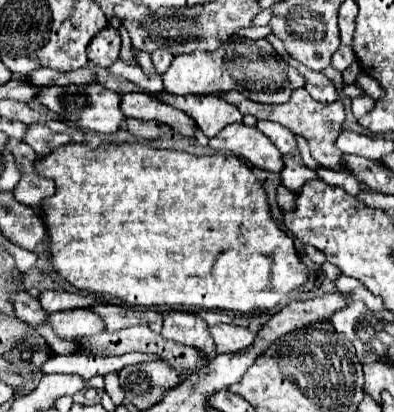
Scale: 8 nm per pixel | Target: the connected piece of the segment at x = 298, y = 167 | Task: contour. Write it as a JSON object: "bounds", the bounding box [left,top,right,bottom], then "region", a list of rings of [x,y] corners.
{"bounds":[281,152,317,196],"region":[[[293,152],[289,158],[287,158],[287,164],[285,164],[285,170],[281,172],[281,184],[293,192],[297,196],[297,192],[301,192],[305,180],[315,180],[317,174],[313,170],[309,170],[307,166],[303,164],[297,164],[299,160],[299,152]]]}

